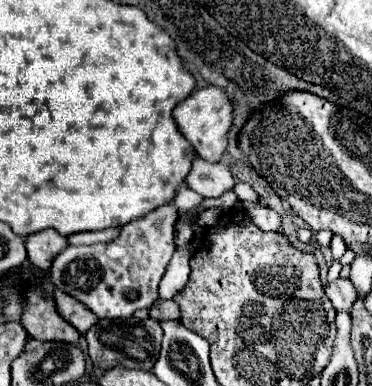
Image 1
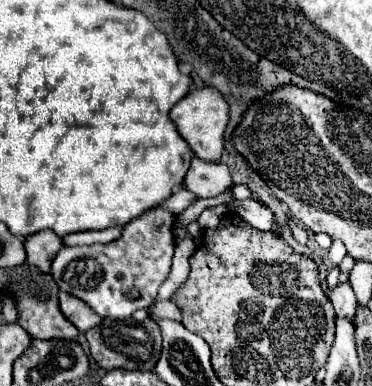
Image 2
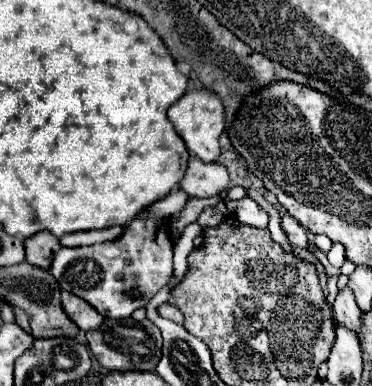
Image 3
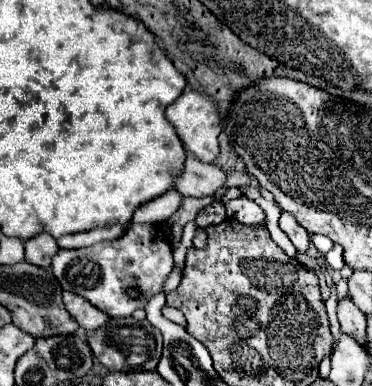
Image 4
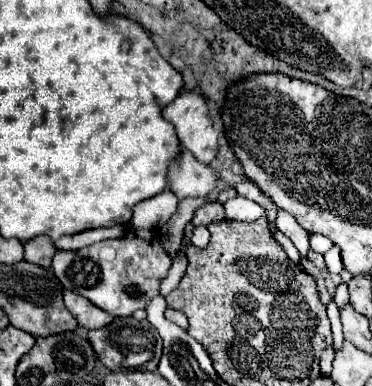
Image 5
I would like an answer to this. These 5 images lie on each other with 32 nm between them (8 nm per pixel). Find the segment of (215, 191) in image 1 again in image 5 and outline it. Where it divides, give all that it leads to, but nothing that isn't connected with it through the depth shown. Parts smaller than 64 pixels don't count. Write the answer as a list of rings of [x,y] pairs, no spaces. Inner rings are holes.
[[[182,148],[180,156],[170,162],[168,188],[178,196],[178,200],[206,196],[218,186],[218,180],[218,174],[210,166],[200,164],[186,148]]]

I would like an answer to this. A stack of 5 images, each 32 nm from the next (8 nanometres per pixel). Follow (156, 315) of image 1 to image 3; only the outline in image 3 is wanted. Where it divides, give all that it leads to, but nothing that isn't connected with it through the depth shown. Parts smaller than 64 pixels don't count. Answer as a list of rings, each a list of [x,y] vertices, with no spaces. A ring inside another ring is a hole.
[[[162,304],[160,308],[160,316],[162,318],[168,318],[168,320],[172,320],[172,322],[178,322],[178,324],[184,324],[184,316],[182,316],[182,312],[176,308],[176,306],[172,306],[172,304]]]

